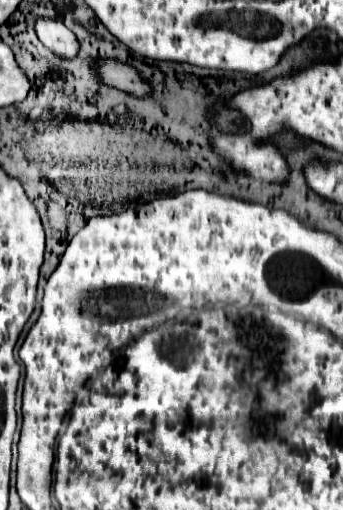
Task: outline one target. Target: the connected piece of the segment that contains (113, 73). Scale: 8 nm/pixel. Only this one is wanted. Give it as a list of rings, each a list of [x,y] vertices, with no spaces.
[[[101,60],[99,64],[101,64],[99,74],[101,74],[101,80],[105,84],[115,86],[119,90],[125,90],[133,96],[149,94],[149,86],[141,80],[141,76],[129,64],[121,64],[115,60]]]

